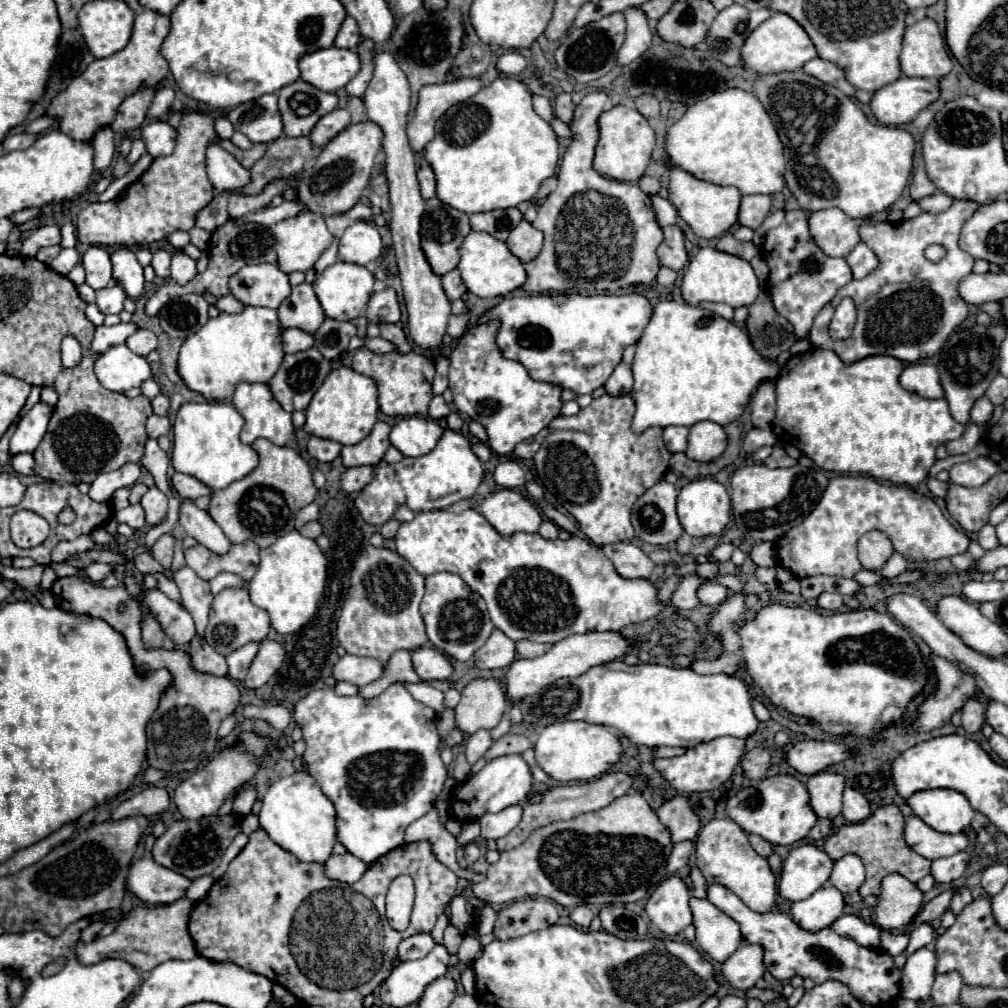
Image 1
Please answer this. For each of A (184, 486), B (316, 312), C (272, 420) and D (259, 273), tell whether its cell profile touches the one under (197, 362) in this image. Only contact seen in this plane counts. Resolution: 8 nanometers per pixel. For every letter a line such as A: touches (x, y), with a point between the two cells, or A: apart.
A: apart
B: touches (278, 319)
C: touches (246, 381)
D: touches (261, 306)

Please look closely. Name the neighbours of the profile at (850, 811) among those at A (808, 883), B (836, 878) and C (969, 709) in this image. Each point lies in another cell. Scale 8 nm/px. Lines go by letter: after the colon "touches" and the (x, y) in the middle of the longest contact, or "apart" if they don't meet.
A: apart
B: apart
C: apart

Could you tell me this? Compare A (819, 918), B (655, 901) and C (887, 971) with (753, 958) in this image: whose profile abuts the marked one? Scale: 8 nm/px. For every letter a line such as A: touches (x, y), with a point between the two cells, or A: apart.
A: apart
B: apart
C: touches (763, 953)

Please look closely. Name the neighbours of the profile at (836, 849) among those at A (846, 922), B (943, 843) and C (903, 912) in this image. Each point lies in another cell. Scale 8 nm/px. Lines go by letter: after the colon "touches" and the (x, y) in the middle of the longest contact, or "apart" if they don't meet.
A: apart
B: touches (910, 847)
C: touches (893, 873)

